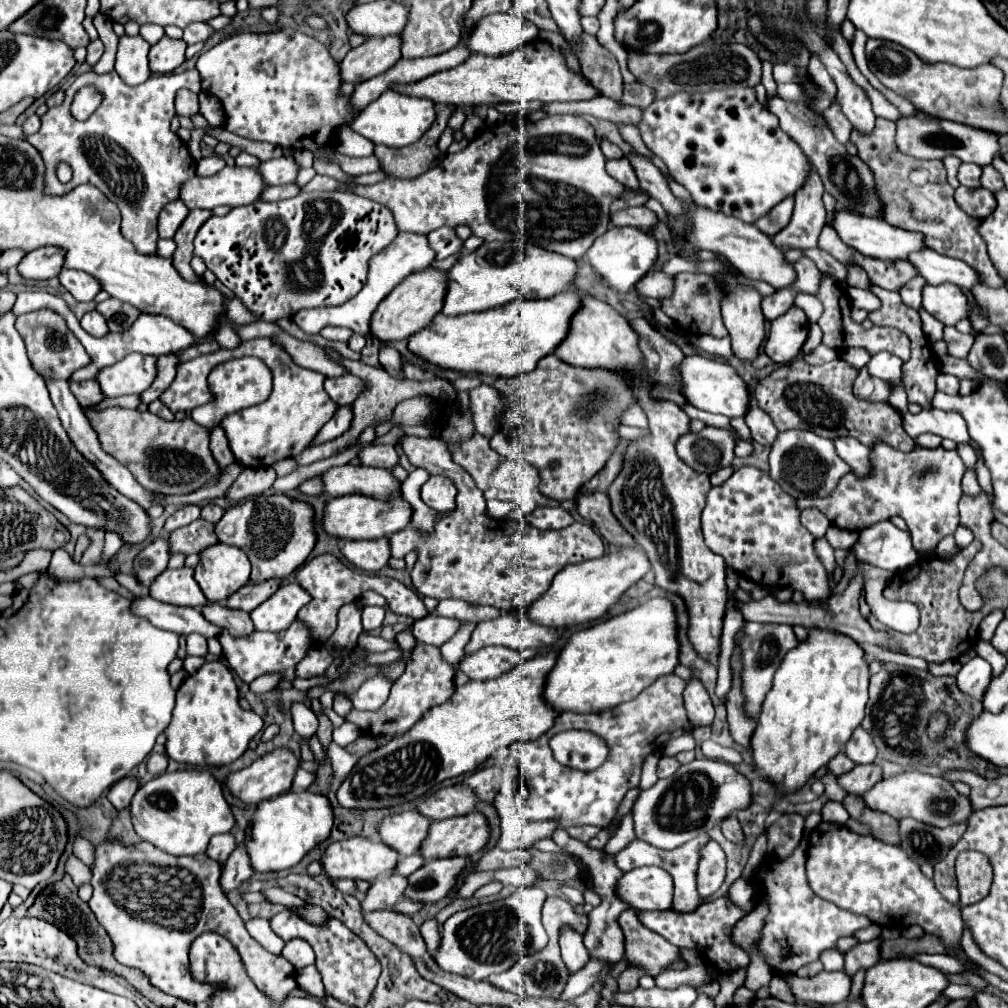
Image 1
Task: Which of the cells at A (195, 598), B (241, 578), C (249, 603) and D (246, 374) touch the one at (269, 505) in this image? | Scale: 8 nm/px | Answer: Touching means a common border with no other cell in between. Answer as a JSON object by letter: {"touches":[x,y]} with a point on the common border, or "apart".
{"A":"apart","B":{"touches":[244,554]},"C":{"touches":[265,581]},"D":"apart"}

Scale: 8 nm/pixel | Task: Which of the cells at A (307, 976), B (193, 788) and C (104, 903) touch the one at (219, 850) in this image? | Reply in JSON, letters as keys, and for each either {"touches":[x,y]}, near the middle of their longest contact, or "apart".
{"A":"apart","B":{"touches":[211,838]},"C":{"touches":[213,859]}}

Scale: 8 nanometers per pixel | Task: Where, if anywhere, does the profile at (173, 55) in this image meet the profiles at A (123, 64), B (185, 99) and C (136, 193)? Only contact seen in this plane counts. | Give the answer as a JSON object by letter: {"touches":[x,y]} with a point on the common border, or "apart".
{"A":{"touches":[148,60]},"B":"apart","C":{"touches":[163,74]}}

